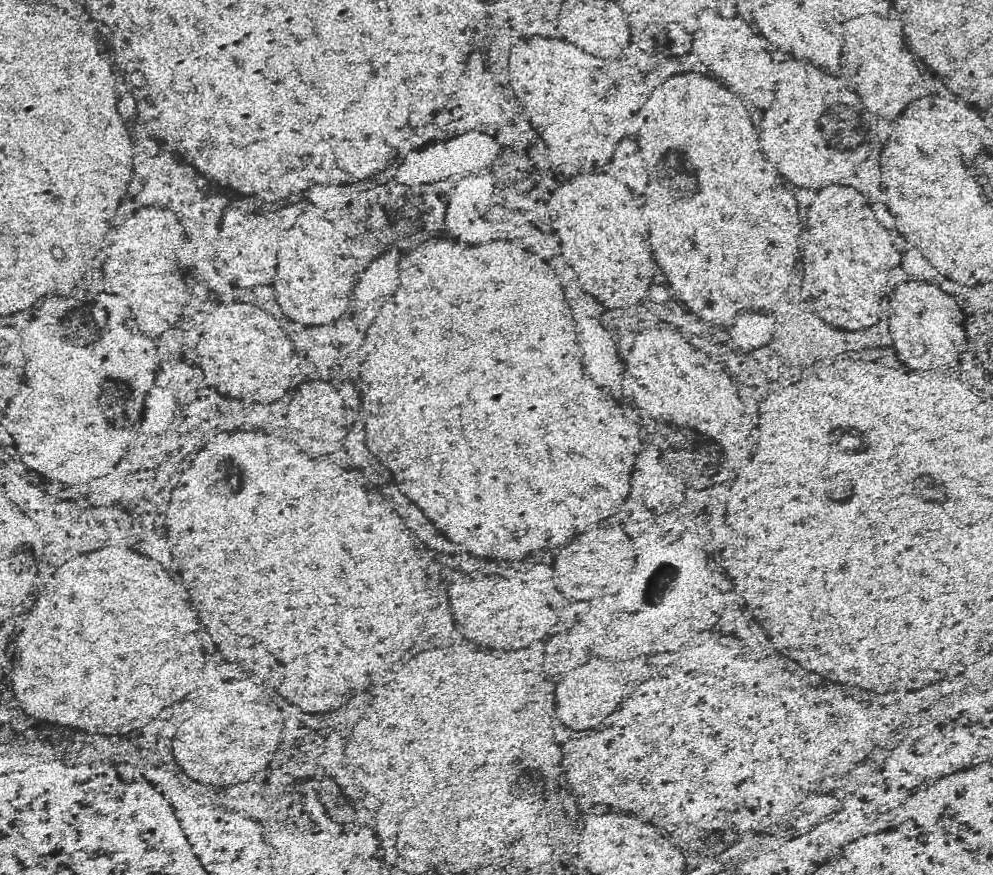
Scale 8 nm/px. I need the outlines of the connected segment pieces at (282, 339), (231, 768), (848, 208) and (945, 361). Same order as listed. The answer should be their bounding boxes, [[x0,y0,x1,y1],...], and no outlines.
[[198,302,292,402],[174,678,284,784],[801,184,890,330],[890,282,964,370]]

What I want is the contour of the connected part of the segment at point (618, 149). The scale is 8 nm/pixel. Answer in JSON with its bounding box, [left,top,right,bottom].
[610,138,646,196]

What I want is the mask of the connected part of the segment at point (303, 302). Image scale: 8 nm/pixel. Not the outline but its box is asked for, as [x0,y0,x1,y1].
[274,214,356,326]

